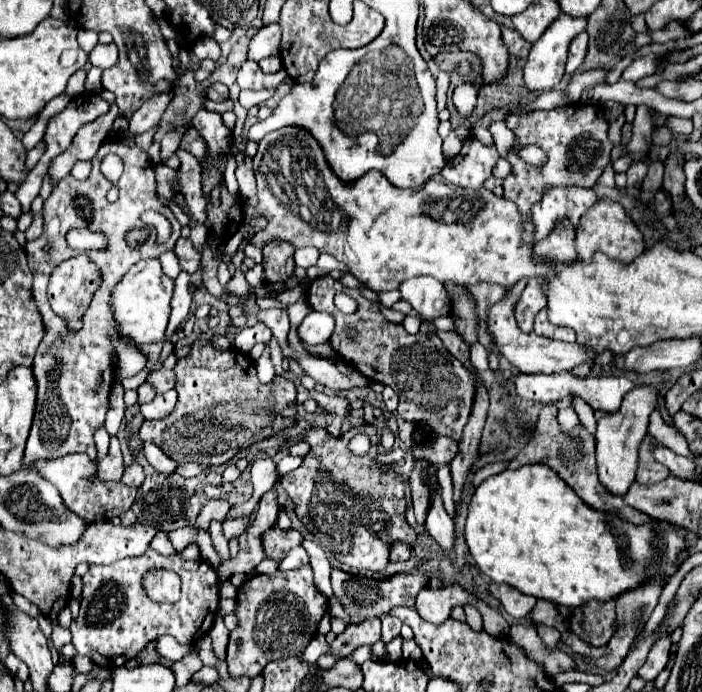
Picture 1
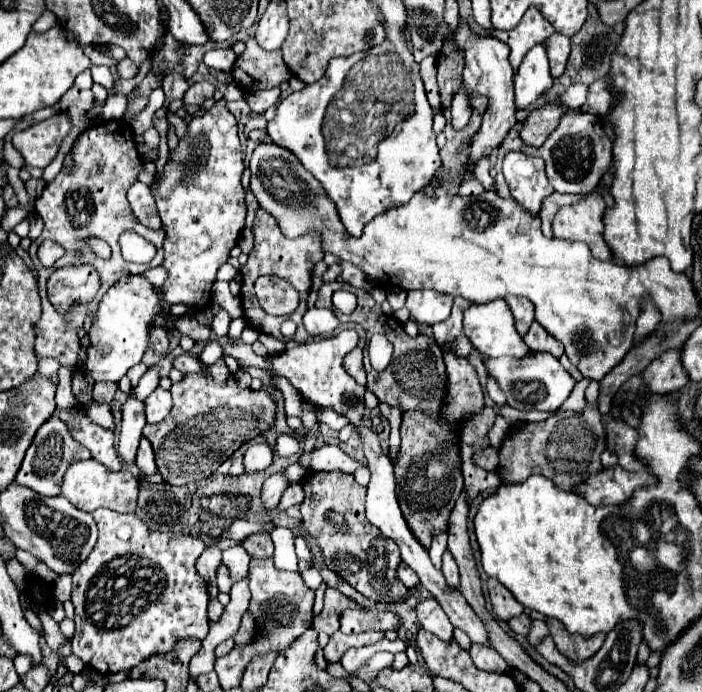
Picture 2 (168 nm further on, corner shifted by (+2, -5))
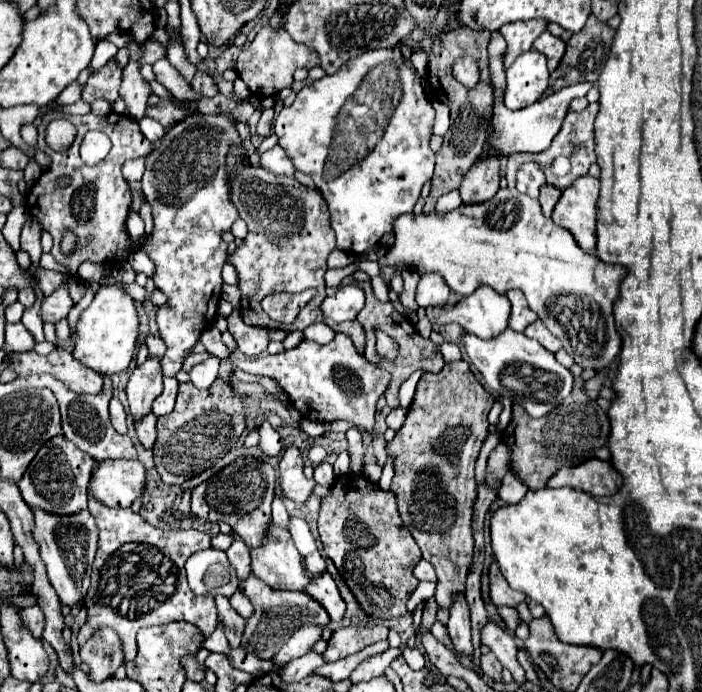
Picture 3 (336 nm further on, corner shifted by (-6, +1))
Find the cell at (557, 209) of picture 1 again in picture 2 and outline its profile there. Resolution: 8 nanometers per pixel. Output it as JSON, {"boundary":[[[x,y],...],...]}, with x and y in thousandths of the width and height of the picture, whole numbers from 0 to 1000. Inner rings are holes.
{"boundary":[[[728,218],[719,224],[717,253],[728,273],[728,285],[762,311],[768,308],[771,290],[788,279],[774,247],[774,230]]]}

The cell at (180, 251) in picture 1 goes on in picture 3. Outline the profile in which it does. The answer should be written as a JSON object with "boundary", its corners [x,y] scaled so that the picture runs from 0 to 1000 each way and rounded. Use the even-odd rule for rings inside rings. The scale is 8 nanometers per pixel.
{"boundary":[[[278,163],[255,175],[255,181],[246,181],[235,192],[226,215],[215,218],[209,227],[209,241],[204,253],[204,279],[212,296],[218,299],[221,331],[215,337],[215,351],[204,363],[221,380],[218,406],[224,418],[238,426],[238,441],[241,441],[241,447],[224,452],[226,484],[238,496],[238,510],[229,519],[229,533],[235,545],[249,545],[249,539],[258,533],[266,507],[281,496],[286,478],[309,455],[309,438],[315,432],[315,415],[318,415],[315,386],[323,377],[323,351],[318,348],[318,334],[329,331],[329,325],[340,316],[340,305],[329,290],[329,270],[323,250],[323,224],[332,210],[343,212],[343,198],[335,184],[332,166]]]}

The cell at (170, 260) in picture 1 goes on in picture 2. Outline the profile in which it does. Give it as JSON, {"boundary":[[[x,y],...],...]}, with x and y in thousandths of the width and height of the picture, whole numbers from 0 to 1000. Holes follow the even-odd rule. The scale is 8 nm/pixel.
{"boundary":[[[221,386],[221,389],[209,389],[204,395],[204,400],[209,406],[215,406],[215,412],[221,412],[221,418],[226,418],[235,409],[235,403],[238,403],[238,392],[232,386]]]}

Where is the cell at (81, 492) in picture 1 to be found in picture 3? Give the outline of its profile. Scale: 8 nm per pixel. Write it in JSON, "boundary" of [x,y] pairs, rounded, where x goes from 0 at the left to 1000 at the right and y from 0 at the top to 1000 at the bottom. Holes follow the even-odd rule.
{"boundary":[[[144,666],[130,684],[124,715],[152,733],[187,733],[207,704],[201,666]]]}

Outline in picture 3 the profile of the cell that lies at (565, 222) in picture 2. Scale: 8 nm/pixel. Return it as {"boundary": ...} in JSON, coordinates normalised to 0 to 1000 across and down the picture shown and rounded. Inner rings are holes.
{"boundary":[[[842,253],[825,256],[802,276],[785,314],[793,325],[811,331],[825,357],[839,368],[848,368],[850,354],[853,267],[853,259]]]}

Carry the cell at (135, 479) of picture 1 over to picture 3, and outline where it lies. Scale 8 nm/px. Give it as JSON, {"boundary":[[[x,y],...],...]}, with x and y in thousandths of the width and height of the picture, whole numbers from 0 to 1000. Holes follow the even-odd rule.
{"boundary":[[[212,516],[204,527],[198,527],[189,536],[178,562],[189,608],[201,608],[209,597],[215,597],[215,585],[226,574],[229,562],[232,562],[232,539],[226,519]]]}

